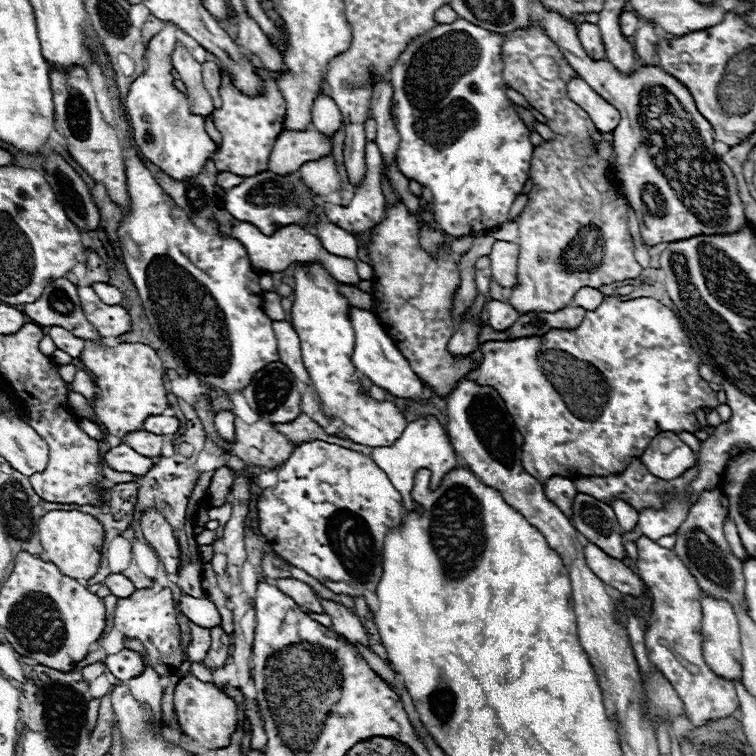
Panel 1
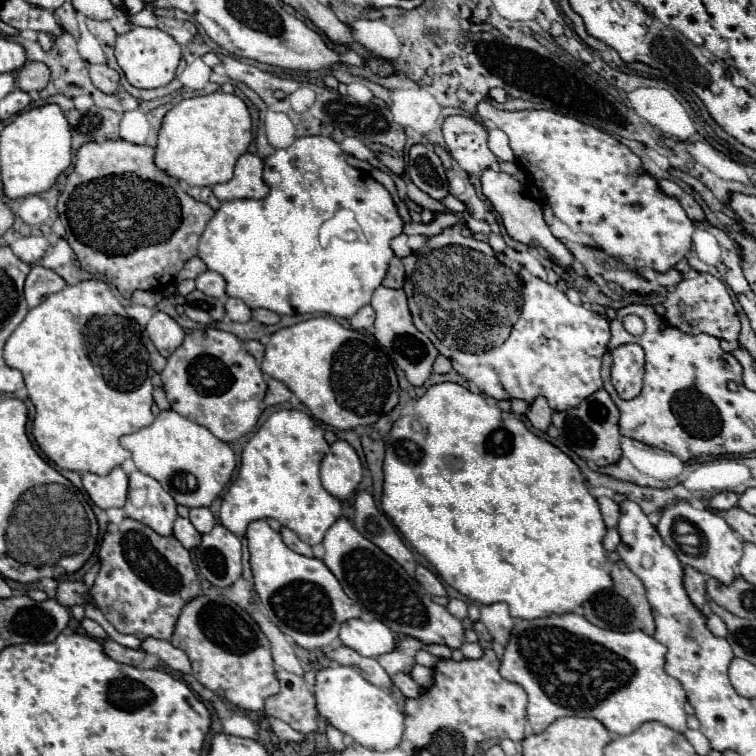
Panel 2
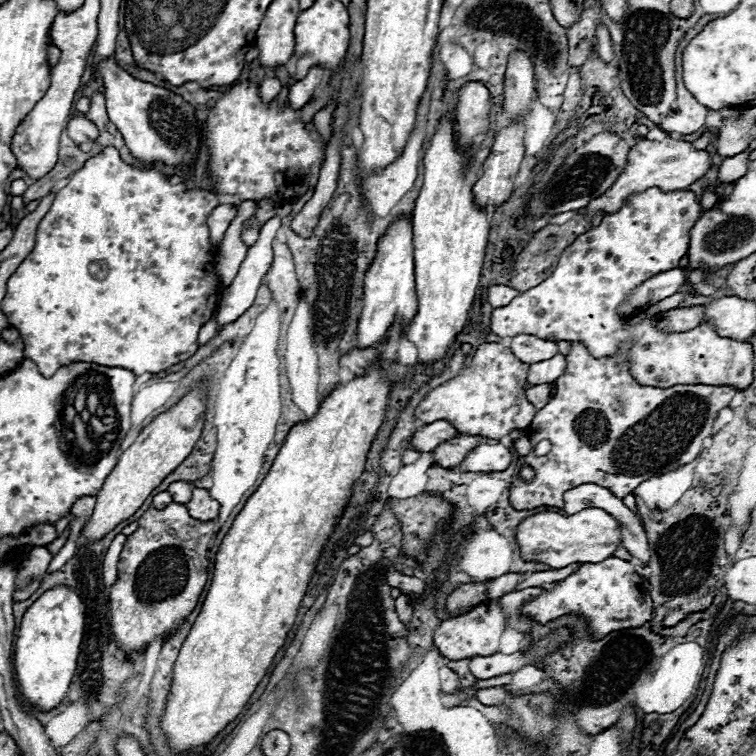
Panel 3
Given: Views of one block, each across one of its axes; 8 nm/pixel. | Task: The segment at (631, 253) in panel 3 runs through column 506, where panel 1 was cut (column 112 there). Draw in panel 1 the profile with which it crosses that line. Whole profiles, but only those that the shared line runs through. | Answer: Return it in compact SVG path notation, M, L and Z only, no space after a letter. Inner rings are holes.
M78 286L78 296L80 296L80 306L84 308L84 314L88 316L88 322L104 336L122 336L132 330L130 314L124 306L120 304L104 304L100 296L90 288Z

